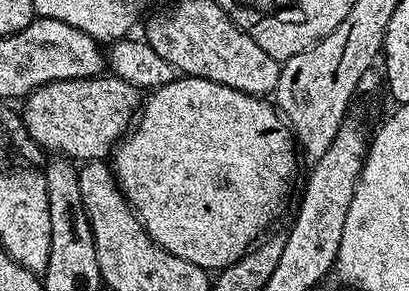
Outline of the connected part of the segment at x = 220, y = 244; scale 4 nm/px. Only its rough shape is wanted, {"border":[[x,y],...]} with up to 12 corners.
{"border":[[178,76],[110,165],[162,249],[219,272],[283,212],[292,127]]}

